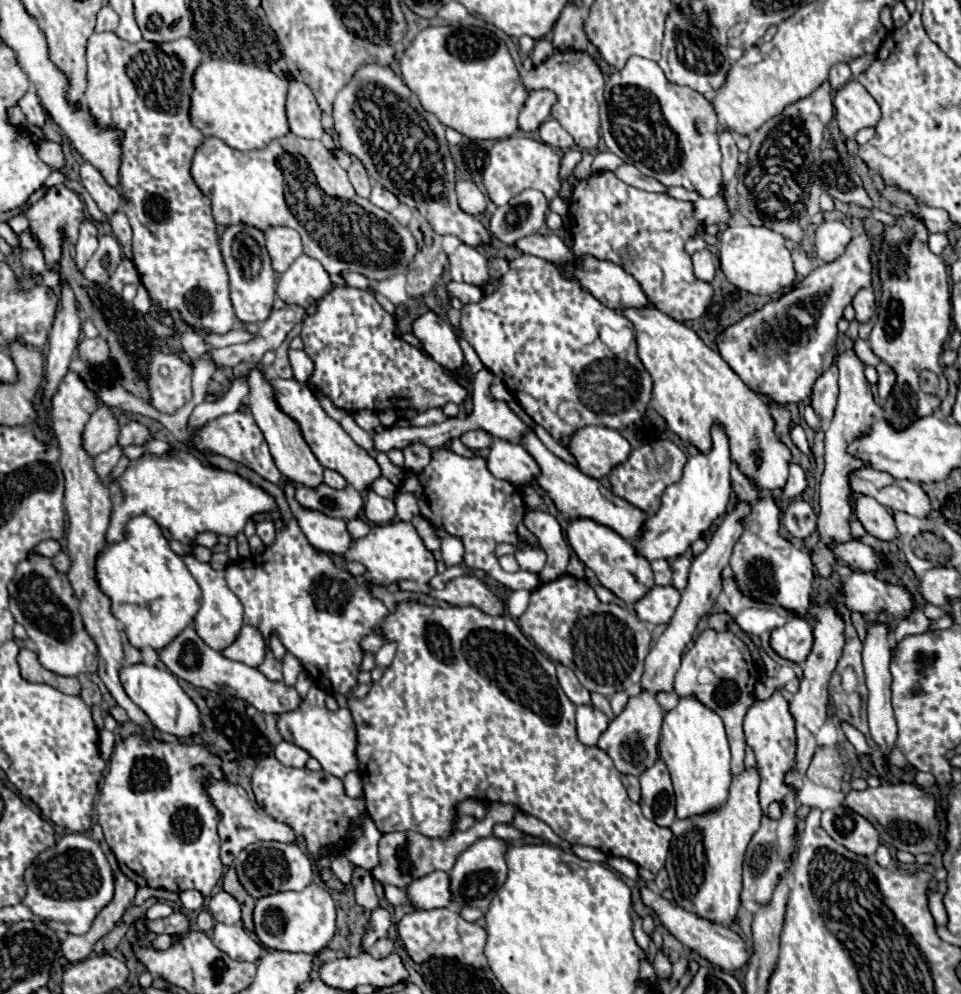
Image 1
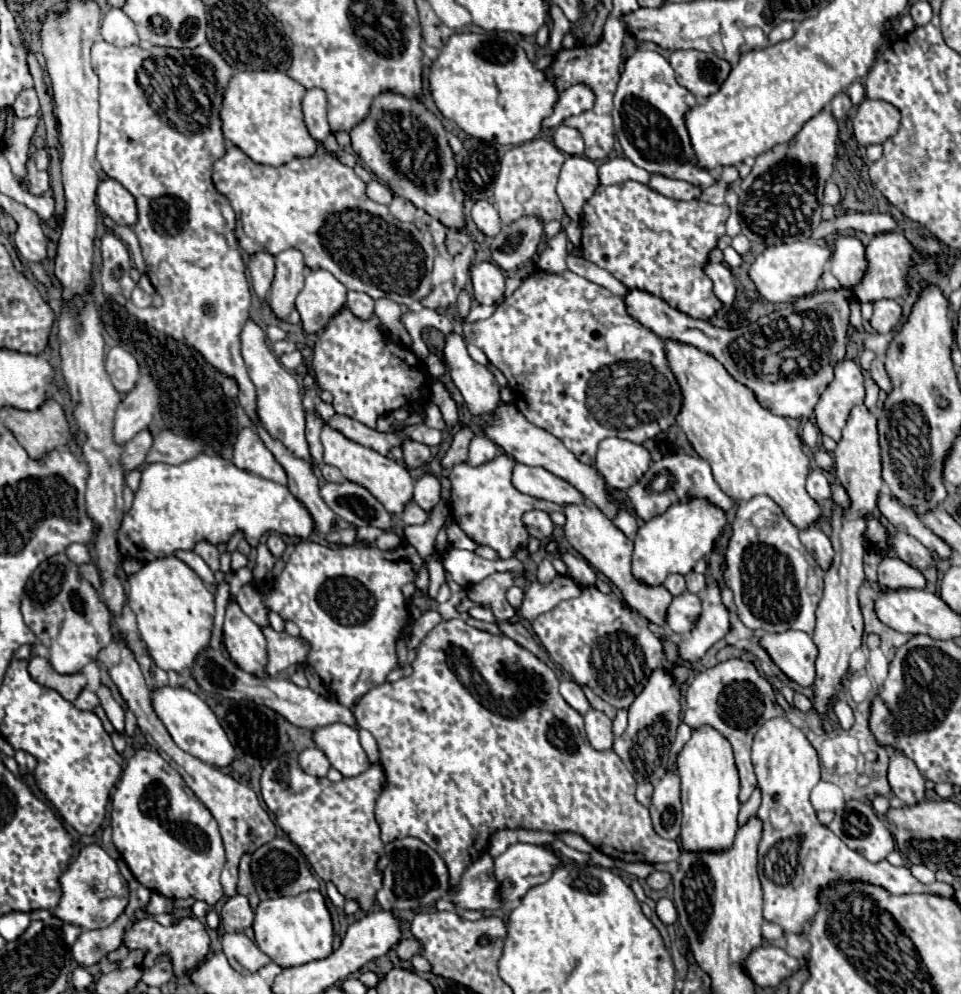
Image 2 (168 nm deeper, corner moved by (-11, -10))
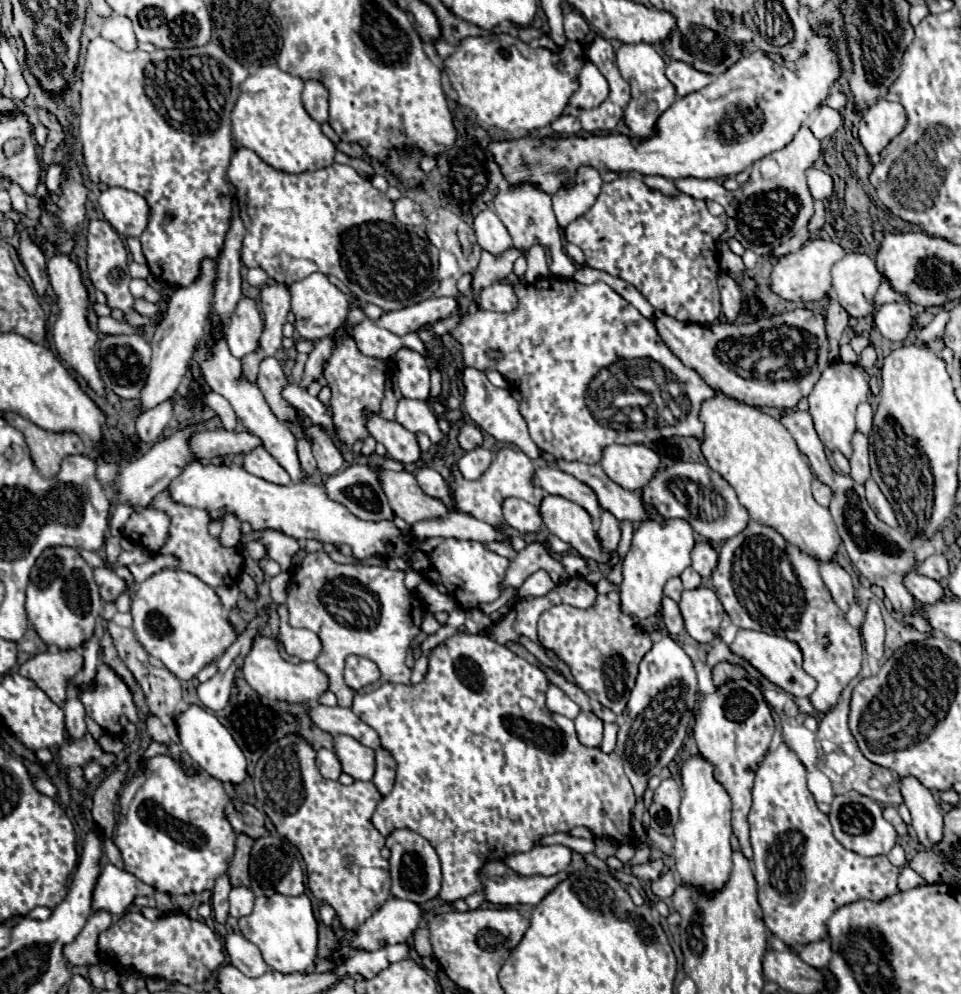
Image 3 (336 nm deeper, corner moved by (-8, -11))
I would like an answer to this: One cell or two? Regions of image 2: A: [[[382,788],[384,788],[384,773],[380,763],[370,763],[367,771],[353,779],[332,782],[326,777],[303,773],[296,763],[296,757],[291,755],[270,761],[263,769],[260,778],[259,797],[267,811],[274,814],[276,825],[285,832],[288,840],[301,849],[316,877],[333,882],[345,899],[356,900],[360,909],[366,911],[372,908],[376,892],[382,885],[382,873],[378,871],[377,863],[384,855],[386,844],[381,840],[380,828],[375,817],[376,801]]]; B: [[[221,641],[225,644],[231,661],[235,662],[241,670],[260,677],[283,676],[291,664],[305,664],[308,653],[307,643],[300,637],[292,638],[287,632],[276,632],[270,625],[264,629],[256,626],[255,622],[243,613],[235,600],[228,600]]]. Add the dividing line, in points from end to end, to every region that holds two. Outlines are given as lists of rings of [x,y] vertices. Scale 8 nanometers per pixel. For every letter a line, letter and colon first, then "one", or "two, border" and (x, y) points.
A: one
B: two, border (263, 629), (266, 651), (266, 662), (263, 665), (263, 670), (266, 674)

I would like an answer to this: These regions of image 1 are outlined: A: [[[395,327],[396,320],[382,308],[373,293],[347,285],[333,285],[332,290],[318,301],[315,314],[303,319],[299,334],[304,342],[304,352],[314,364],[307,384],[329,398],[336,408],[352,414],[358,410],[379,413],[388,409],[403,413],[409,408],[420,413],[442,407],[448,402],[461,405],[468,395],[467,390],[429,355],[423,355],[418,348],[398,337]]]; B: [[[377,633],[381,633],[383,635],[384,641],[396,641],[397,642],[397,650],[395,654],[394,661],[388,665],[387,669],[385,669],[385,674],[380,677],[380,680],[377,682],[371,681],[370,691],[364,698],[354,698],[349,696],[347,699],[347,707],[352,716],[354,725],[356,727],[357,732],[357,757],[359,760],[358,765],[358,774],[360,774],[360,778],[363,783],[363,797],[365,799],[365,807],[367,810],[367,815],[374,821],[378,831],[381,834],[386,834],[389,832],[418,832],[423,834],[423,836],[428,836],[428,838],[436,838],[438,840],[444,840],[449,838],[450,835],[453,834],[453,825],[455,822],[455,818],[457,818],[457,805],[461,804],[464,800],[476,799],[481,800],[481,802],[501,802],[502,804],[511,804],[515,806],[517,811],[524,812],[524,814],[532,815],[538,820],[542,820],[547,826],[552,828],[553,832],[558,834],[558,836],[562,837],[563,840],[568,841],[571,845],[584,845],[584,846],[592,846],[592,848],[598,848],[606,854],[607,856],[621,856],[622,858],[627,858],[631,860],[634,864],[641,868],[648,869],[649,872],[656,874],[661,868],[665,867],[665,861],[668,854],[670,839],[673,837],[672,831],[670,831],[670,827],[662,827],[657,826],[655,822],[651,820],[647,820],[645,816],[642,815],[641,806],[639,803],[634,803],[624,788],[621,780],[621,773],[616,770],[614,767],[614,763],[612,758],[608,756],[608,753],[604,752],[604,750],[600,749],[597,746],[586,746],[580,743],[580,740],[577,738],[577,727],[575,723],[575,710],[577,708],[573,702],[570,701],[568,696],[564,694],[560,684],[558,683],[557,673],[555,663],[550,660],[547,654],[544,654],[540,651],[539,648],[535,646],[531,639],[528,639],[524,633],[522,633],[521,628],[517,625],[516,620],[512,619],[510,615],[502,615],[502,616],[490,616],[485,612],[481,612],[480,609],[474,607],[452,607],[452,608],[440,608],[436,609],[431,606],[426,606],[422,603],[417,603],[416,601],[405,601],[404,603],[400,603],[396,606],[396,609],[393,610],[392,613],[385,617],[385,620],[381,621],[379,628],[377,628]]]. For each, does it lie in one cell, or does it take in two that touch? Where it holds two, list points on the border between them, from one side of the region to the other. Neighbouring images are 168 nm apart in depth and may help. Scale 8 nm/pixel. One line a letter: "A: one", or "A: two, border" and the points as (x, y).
A: one
B: one

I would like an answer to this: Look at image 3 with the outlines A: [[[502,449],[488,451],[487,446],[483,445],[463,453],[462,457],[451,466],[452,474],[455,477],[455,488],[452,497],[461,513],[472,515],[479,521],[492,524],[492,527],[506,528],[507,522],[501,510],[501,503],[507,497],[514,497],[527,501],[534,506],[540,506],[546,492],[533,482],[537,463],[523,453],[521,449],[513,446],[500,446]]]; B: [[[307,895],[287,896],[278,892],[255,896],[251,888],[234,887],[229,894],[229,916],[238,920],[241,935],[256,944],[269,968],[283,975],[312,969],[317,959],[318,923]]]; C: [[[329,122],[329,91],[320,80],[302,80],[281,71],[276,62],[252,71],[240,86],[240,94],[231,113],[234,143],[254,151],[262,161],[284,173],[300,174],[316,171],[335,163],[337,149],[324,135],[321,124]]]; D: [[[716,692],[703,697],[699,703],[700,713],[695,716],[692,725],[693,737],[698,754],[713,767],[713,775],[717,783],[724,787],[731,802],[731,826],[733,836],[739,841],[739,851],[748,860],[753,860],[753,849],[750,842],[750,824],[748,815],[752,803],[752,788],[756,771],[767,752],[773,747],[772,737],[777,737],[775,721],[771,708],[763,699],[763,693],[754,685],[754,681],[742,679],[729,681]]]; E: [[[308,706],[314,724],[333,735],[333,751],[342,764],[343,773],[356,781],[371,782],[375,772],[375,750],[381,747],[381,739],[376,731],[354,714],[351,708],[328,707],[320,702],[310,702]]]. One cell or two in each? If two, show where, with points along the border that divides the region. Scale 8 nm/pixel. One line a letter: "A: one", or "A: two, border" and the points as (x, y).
A: two, border (494, 453), (491, 463), (481, 475), (474, 479), (465, 478), (456, 469), (454, 464)
B: two, border (257, 896), (251, 911), (237, 919)
C: two, border (305, 80), (301, 93), (302, 104), (305, 110), (321, 123)
D: one
E: two, border (333, 736), (335, 734), (346, 734), (374, 750)

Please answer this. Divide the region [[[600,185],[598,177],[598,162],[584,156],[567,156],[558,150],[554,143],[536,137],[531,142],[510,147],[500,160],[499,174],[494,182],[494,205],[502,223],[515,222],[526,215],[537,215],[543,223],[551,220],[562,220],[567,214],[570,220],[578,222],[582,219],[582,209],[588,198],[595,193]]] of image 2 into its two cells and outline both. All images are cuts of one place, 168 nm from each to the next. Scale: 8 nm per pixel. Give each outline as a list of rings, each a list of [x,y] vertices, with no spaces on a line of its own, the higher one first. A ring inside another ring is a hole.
[[[539,136],[531,142],[508,149],[500,160],[499,174],[493,189],[493,203],[502,223],[515,222],[526,215],[537,215],[543,219],[543,223],[562,220],[566,213],[557,194],[557,184],[566,157],[553,142]]]
[[[567,156],[558,178],[557,194],[570,220],[582,219],[582,209],[600,185],[598,162],[584,156]]]

